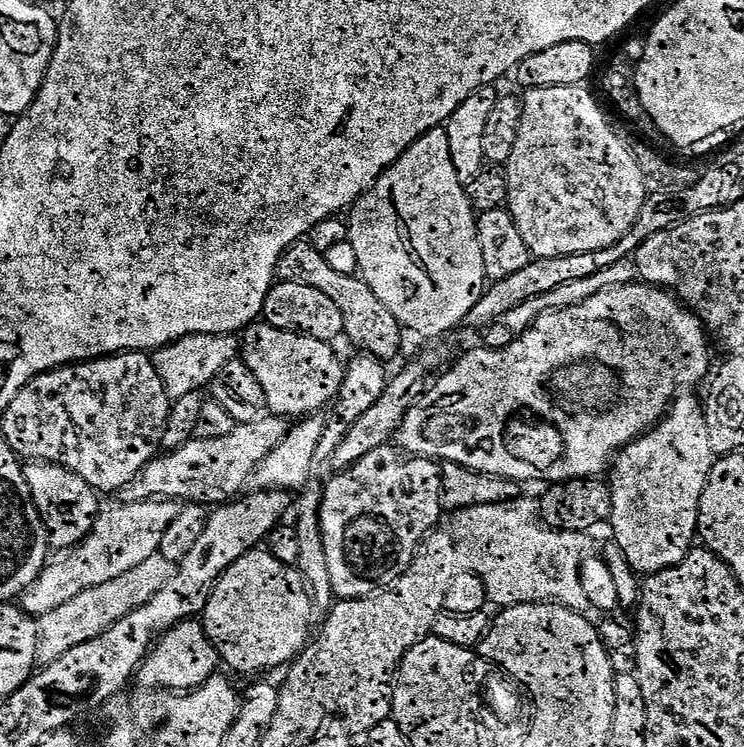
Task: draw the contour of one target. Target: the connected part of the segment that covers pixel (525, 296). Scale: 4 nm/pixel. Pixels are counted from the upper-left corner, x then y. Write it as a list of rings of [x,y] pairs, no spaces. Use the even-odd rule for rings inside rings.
[[[607,248],[602,251],[587,252],[582,255],[563,256],[556,259],[533,259],[527,268],[520,270],[510,278],[497,280],[491,283],[484,292],[483,298],[470,310],[465,320],[465,327],[484,328],[492,322],[508,315],[522,304],[548,294],[566,284],[586,280],[614,264],[615,249]]]

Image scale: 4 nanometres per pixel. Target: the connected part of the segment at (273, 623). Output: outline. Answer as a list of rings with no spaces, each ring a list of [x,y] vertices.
[[[265,550],[250,551],[244,557],[238,558],[233,565],[229,566],[219,580],[212,587],[212,592],[209,594],[208,604],[203,607],[202,623],[204,632],[210,638],[210,642],[216,648],[216,652],[220,655],[221,661],[226,663],[231,668],[233,673],[238,672],[268,672],[271,668],[283,669],[285,666],[292,664],[294,660],[304,651],[305,645],[309,643],[310,635],[308,631],[312,628],[312,616],[314,617],[314,609],[312,606],[312,597],[309,596],[307,587],[297,569],[295,567],[283,564],[278,558],[273,556],[271,551]]]

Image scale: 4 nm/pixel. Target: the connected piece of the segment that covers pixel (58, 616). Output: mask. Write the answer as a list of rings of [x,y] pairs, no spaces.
[[[157,553],[114,580],[109,580],[98,587],[91,587],[90,590],[84,590],[77,597],[70,598],[65,605],[58,606],[49,614],[37,617],[35,619],[37,665],[46,667],[59,660],[68,650],[106,633],[118,621],[129,615],[130,611],[144,607],[178,574],[179,564]]]

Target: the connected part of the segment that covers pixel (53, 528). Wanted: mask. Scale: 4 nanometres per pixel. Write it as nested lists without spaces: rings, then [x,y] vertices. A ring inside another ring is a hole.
[[[27,461],[23,465],[23,476],[27,480],[32,501],[47,531],[49,549],[54,552],[56,550],[68,552],[81,544],[92,531],[100,513],[100,506],[98,506],[100,498],[95,489],[68,468],[48,461]]]

